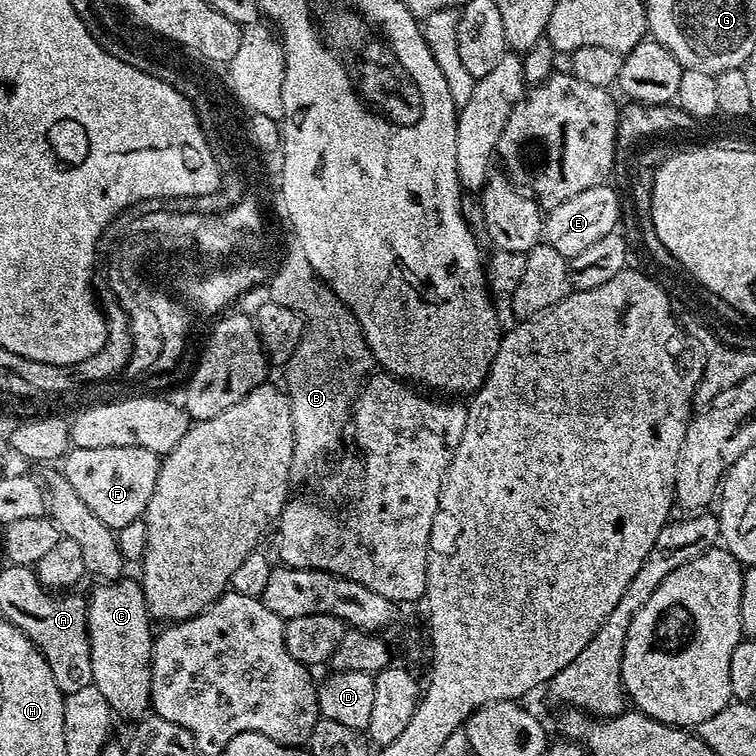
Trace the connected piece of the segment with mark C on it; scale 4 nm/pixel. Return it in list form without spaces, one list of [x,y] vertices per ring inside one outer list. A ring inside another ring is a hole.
[[[136,578],[105,580],[96,586],[86,596],[92,685],[98,694],[102,694],[102,698],[106,698],[117,717],[143,717],[149,711],[152,699],[150,678],[154,639],[154,621],[148,615],[144,590]]]

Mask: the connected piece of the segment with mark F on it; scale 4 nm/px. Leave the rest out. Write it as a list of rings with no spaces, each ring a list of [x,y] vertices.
[[[72,446],[62,457],[62,471],[86,507],[106,526],[119,530],[143,517],[150,494],[154,494],[154,482],[158,482],[160,462],[157,452],[142,446]]]

